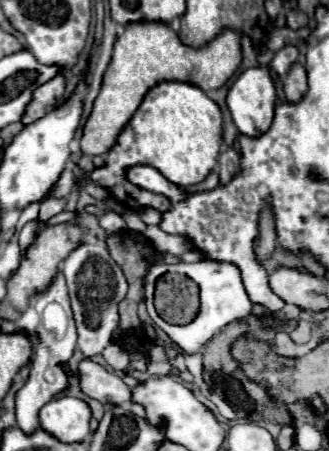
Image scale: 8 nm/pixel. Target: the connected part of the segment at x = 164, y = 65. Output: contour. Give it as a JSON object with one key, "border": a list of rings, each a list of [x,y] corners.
{"border":[[[145,21],[145,23],[129,23],[125,33],[115,41],[111,63],[105,71],[101,91],[93,103],[93,111],[85,123],[81,149],[89,155],[107,153],[119,131],[133,117],[137,107],[141,105],[145,93],[161,81],[185,81],[197,85],[203,91],[223,87],[229,77],[237,71],[241,63],[241,45],[239,35],[233,29],[223,29],[213,41],[195,49],[183,45],[179,35],[171,29],[169,23],[163,21]]]}

